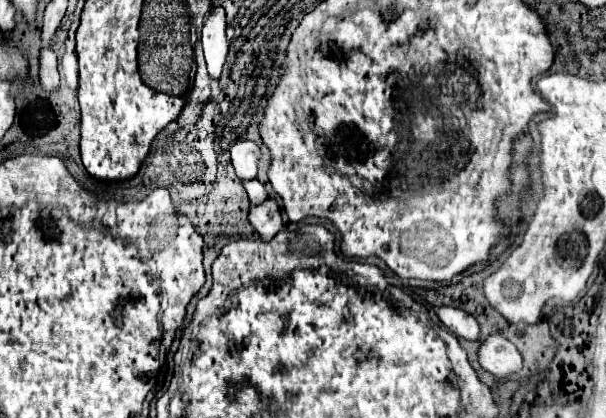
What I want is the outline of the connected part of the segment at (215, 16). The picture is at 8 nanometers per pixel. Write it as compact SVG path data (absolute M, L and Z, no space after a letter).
M220 5L212 7L206 15L206 23L202 29L202 45L204 45L204 57L208 63L210 77L220 77L222 65L228 55L228 39L226 39L226 13Z

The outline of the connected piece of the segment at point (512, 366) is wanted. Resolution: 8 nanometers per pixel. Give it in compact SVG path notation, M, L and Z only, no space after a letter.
M488 335L482 341L478 349L478 361L488 373L496 377L506 377L522 369L520 351L502 335Z

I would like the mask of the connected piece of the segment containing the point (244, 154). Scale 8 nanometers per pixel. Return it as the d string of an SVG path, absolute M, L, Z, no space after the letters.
M238 141L230 147L230 157L232 157L232 165L236 169L236 175L240 179L254 179L256 177L256 161L260 157L260 149L256 143L252 141Z

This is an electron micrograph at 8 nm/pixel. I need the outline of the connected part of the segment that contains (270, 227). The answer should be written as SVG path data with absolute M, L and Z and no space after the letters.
M270 197L260 205L250 205L248 221L264 241L270 241L284 227L278 203Z

